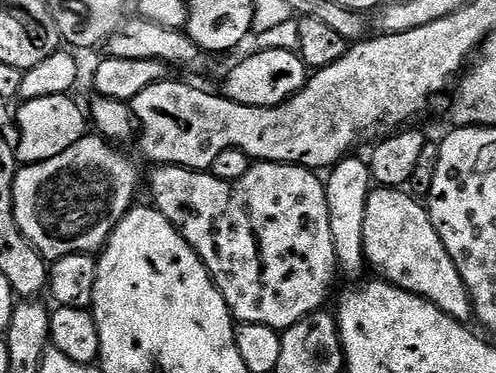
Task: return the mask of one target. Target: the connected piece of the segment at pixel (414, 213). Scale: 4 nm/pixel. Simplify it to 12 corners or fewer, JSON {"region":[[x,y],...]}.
{"region":[[377,186],[364,258],[459,323],[472,299],[423,202]]}

